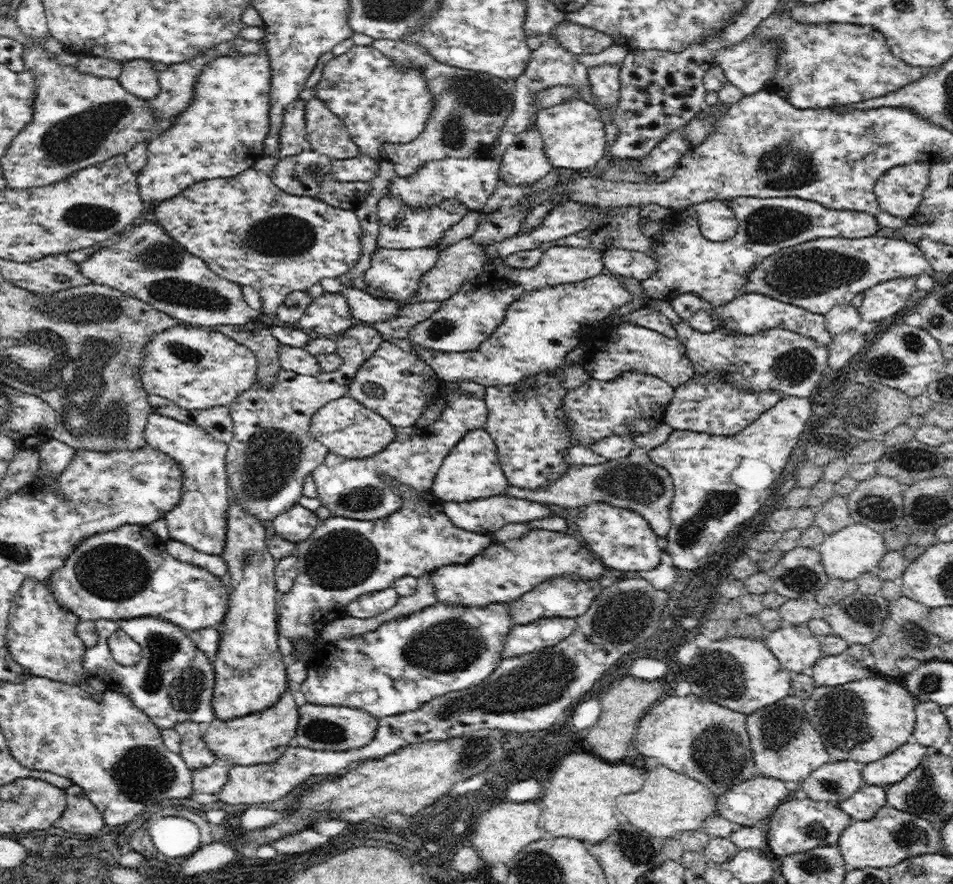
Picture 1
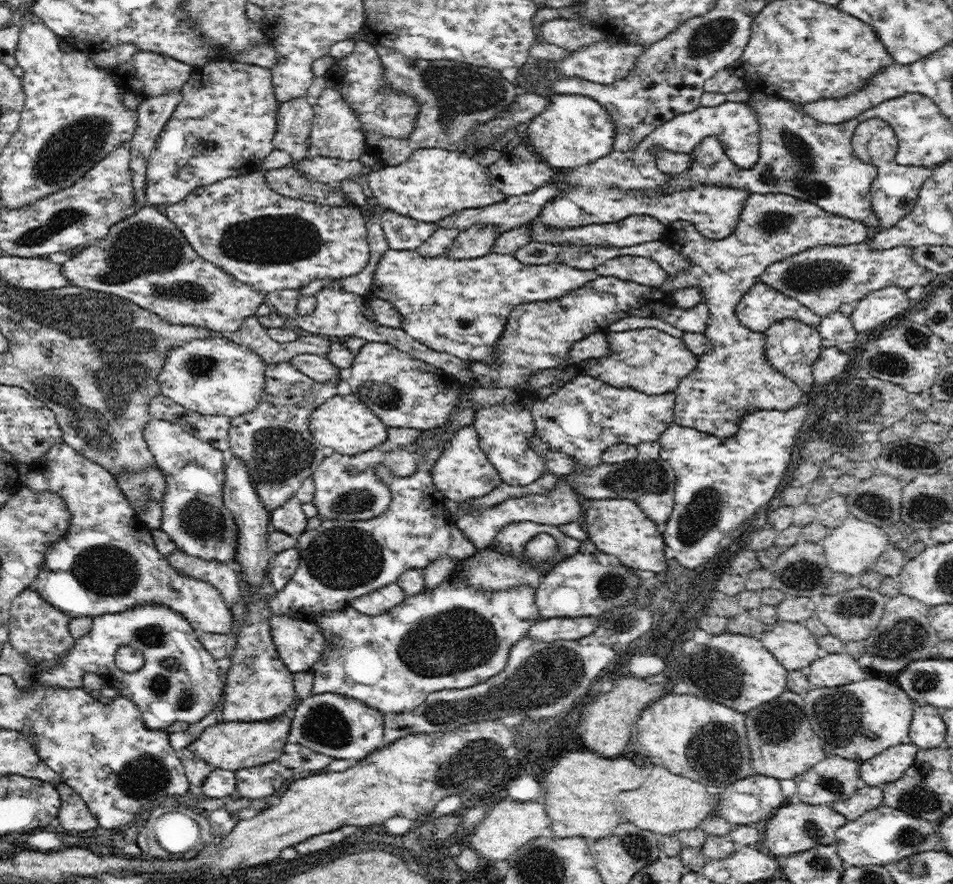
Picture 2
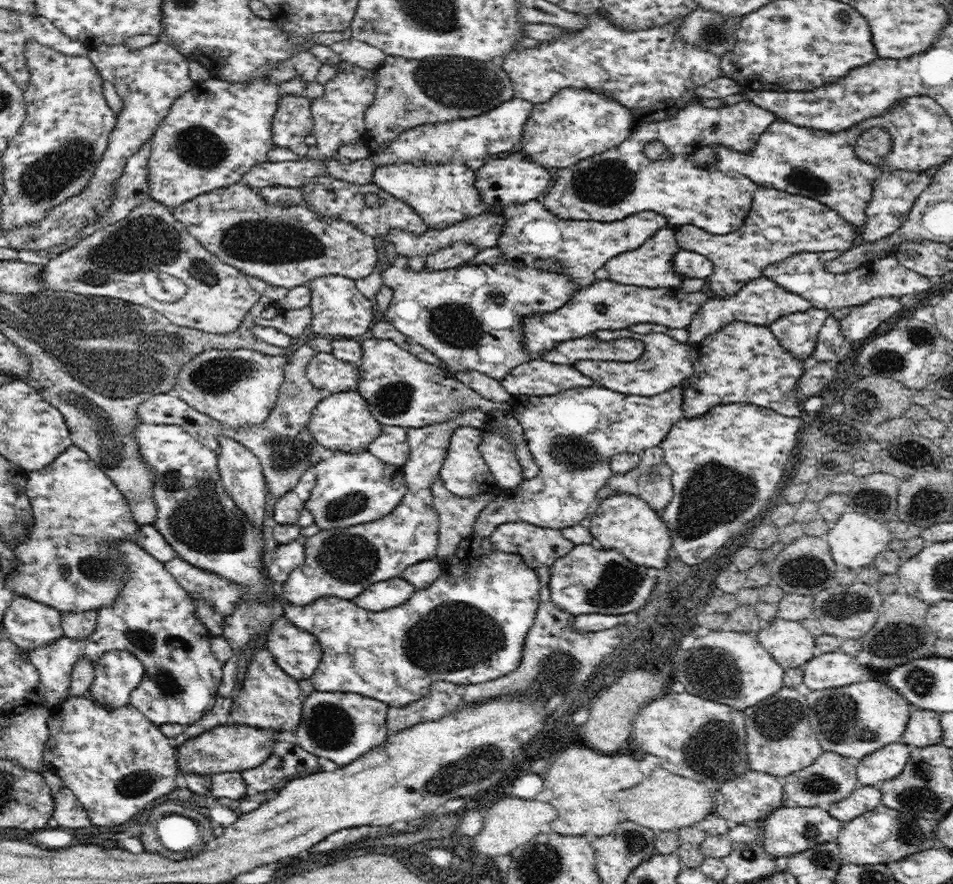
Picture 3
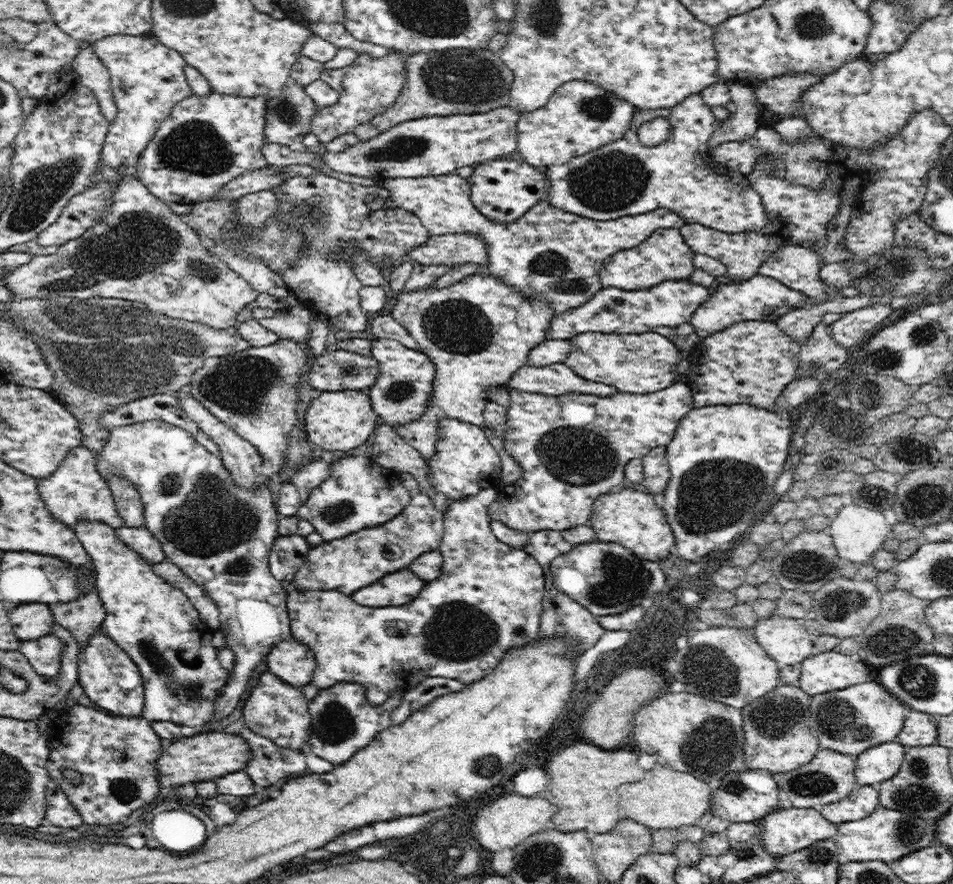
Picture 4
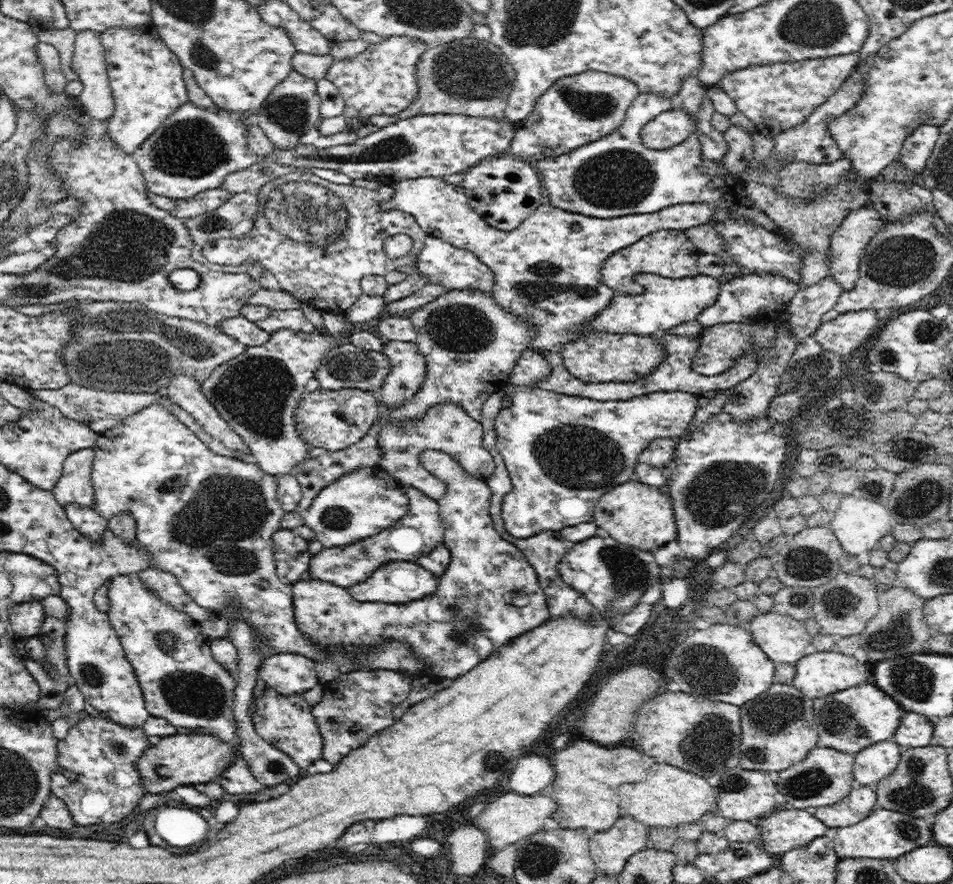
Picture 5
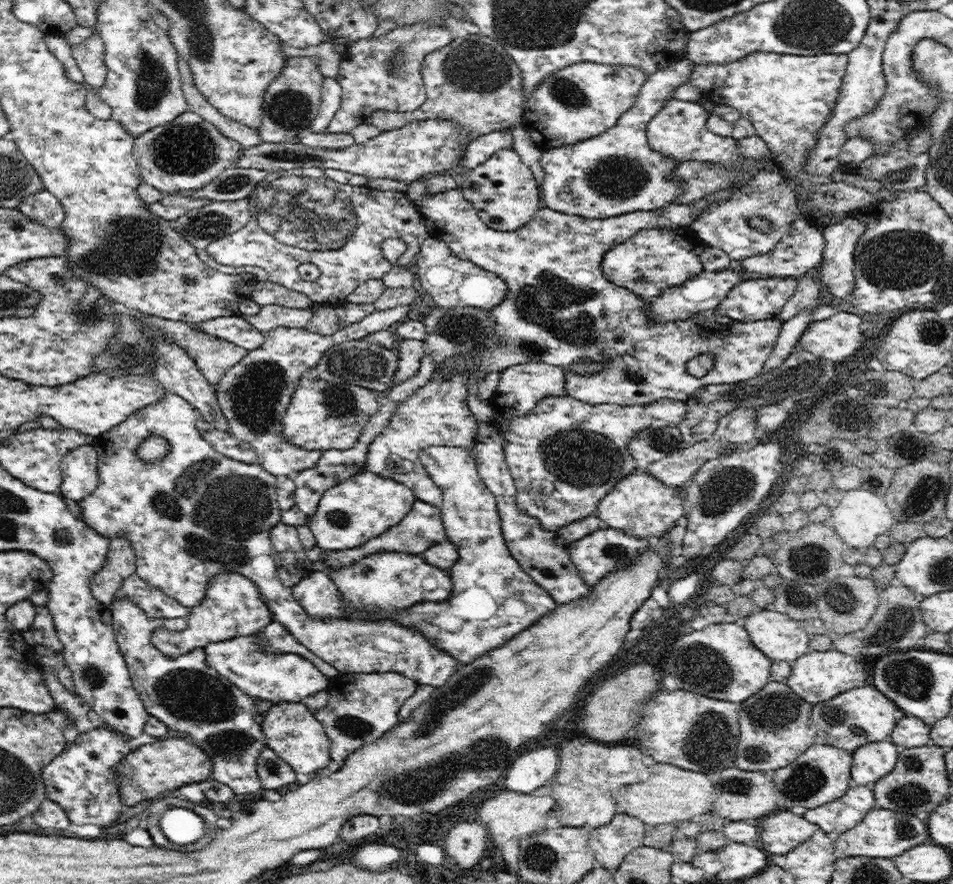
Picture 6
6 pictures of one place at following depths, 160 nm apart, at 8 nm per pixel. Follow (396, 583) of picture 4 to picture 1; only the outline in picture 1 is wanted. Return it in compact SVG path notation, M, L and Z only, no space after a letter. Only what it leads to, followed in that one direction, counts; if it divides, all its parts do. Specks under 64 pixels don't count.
M393 587L363 594L347 604L347 611L350 616L356 616L356 618L372 618L372 616L392 608L399 597Z

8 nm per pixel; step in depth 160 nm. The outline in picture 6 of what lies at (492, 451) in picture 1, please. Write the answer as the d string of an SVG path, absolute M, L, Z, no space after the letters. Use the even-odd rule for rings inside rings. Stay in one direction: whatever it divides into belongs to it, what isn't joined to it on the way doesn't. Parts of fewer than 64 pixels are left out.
M427 177L408 183L406 197L416 205L430 236L440 238L448 244L450 251L462 260L469 260L482 268L500 276L508 285L506 298L489 312L497 341L488 343L481 349L473 350L465 355L451 358L441 371L433 373L432 378L413 392L408 398L401 400L393 412L390 422L376 436L368 448L366 468L364 471L374 472L383 478L393 479L411 488L415 496L428 504L440 507L443 501L442 492L435 487L432 478L427 475L420 461L420 453L429 447L438 445L466 448L473 452L477 443L476 433L479 421L467 403L466 378L470 372L500 373L510 366L530 361L544 362L564 369L566 375L566 394L588 404L648 404L660 398L687 401L694 391L709 384L728 384L748 380L762 373L762 368L774 350L782 322L779 317L754 322L740 322L720 325L707 313L677 321L654 323L650 315L646 315L648 302L636 293L611 283L601 269L604 253L614 244L622 244L630 240L633 234L645 228L677 229L690 227L693 220L712 202L726 200L731 190L722 189L704 196L690 204L672 202L662 209L649 211L630 211L620 216L604 220L584 218L583 216L562 214L544 205L535 212L532 220L523 227L513 231L497 231L485 225L478 216L473 204L464 198L460 188L450 189L441 193L429 194L426 191ZM698 354L711 354L714 362L712 370L703 377L692 376L687 369L687 362ZM580 358L591 358L594 362L607 362L605 368L595 373L581 375L572 371L572 364ZM394 454L404 460L412 461L414 468L409 474L396 471Z

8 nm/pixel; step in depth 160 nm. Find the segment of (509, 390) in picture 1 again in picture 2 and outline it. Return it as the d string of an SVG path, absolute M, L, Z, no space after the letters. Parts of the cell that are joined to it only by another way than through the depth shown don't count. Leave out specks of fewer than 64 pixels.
M518 387L516 402L486 406L477 410L473 416L473 425L479 434L480 449L498 471L502 483L524 487L535 483L542 474L545 474L546 463L540 454L532 451L531 446L531 438L536 434L534 419L527 406L536 399L540 399L536 392Z

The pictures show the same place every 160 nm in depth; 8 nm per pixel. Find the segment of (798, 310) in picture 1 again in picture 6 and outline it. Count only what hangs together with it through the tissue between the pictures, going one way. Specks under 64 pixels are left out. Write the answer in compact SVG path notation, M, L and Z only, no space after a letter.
M745 277L743 282L740 282L740 284L728 292L724 300L722 300L712 313L708 313L708 316L712 317L718 313L718 315L728 316L736 322L773 319L774 317L778 317L782 312L784 304L794 294L796 287L797 279L795 277Z

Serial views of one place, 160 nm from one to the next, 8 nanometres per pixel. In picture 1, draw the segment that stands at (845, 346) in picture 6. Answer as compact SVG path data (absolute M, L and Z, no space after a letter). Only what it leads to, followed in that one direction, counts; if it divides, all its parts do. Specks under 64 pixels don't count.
M901 276L868 288L863 292L864 298L858 308L861 318L879 322L900 312L906 306L906 300L910 298L912 290L916 289L916 281L916 276Z

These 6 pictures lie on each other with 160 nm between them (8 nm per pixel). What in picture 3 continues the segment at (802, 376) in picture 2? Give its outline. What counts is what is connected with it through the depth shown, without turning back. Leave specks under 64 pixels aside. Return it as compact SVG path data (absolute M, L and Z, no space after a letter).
M810 307L804 312L795 312L781 316L768 328L786 351L805 363L812 356L817 345L820 328L831 315L826 309Z

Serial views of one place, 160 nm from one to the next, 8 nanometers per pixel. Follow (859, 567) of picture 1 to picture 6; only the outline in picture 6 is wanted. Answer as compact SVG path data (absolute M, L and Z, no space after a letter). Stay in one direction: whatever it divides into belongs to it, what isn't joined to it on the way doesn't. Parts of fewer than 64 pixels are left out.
M860 488L850 490L841 496L836 503L832 504L832 517L829 523L835 528L835 532L840 535L840 538L853 549L860 548L860 546L870 546L878 534L888 532L896 524L896 521L885 499Z

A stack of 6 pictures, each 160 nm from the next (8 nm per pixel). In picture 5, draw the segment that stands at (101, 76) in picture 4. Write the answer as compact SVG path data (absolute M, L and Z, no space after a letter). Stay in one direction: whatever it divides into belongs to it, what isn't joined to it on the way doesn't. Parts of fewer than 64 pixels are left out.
M90 30L80 32L75 37L75 50L71 68L78 74L83 91L78 97L85 115L100 121L107 121L115 110L115 101L107 73L106 53L101 44L101 34Z

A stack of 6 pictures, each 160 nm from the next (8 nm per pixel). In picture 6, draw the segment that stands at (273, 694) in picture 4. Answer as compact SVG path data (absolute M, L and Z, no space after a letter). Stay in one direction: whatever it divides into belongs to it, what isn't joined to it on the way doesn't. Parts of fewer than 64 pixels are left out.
M301 702L274 703L260 719L266 746L285 760L298 774L320 773L330 762L330 739L314 711Z

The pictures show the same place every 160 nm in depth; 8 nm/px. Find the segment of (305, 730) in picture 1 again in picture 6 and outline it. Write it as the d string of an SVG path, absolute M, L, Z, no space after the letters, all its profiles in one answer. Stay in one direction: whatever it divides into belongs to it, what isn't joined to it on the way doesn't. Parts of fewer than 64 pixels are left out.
M397 672L353 673L332 678L325 689L329 694L327 705L314 712L330 739L330 760L340 768L348 754L395 728L400 707L418 685L415 680Z

